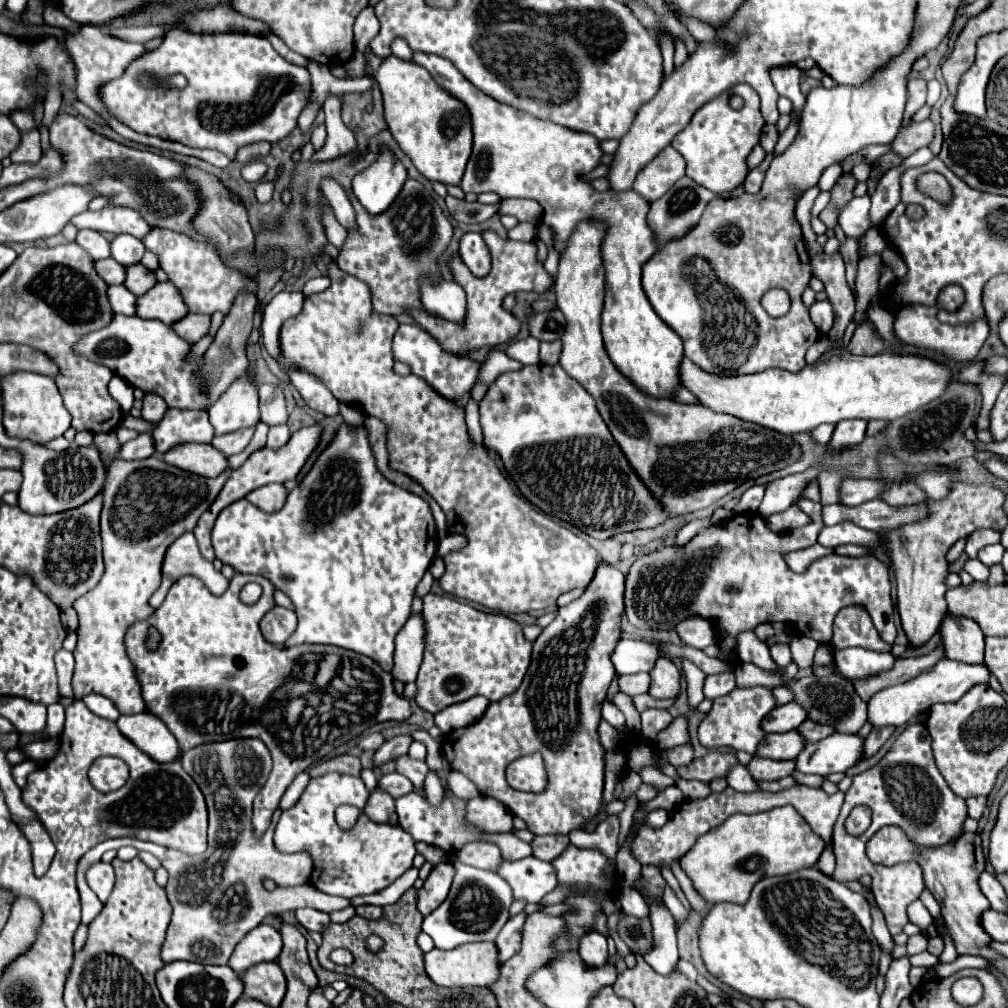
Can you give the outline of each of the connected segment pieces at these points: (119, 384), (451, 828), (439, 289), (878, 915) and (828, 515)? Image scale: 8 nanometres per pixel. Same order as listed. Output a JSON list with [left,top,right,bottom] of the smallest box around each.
[[108,376,134,412],[396,790,484,854],[422,280,466,324],[872,906,894,954],[822,500,928,530]]

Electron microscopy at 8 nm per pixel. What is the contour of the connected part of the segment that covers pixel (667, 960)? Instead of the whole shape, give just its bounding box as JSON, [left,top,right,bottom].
[644,902,678,974]

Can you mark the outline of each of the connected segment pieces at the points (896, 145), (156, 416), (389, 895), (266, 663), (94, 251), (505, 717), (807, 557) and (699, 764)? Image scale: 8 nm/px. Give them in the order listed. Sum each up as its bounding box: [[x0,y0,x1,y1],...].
[[892,122,934,158],[142,394,168,424],[352,868,418,906],[126,574,412,834],[76,230,110,258],[442,562,624,836],[784,544,832,572],[678,752,738,783]]

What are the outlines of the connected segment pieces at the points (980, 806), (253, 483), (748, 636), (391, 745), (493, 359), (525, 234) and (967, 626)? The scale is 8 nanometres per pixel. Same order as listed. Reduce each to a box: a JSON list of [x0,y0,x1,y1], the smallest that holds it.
[[966,796,986,820],[194,424,322,561],[736,630,778,670],[374,736,412,766],[472,350,522,402],[508,222,536,242],[940,612,984,664]]

